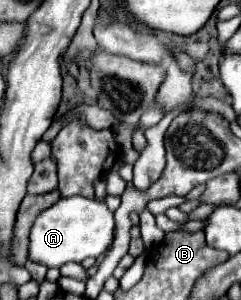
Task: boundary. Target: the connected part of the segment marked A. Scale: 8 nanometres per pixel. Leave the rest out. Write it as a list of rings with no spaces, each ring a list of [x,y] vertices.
[[[71,196],[61,198],[57,204],[41,212],[31,228],[29,260],[45,264],[47,268],[61,268],[67,262],[83,262],[85,258],[101,256],[113,242],[113,212],[105,202]]]

